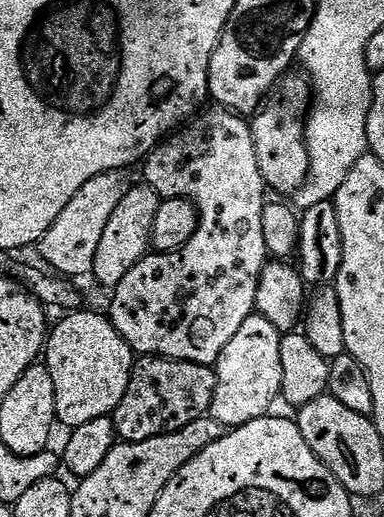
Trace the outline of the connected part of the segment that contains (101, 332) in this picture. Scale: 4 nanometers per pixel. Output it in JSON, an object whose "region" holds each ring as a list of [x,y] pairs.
{"region":[[[83,309],[59,319],[49,332],[44,362],[52,373],[52,385],[56,385],[57,422],[73,429],[118,408],[134,372],[136,355],[105,314]]]}

